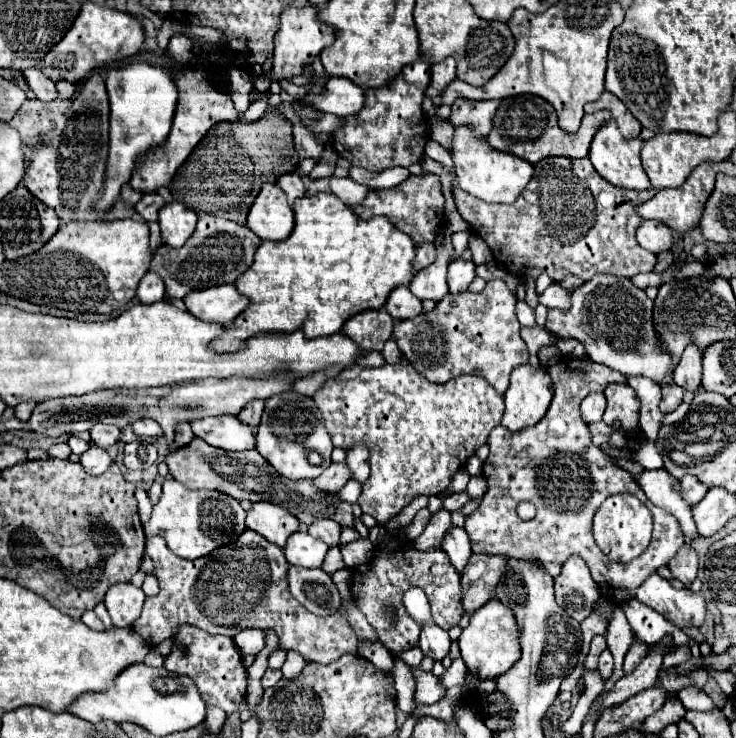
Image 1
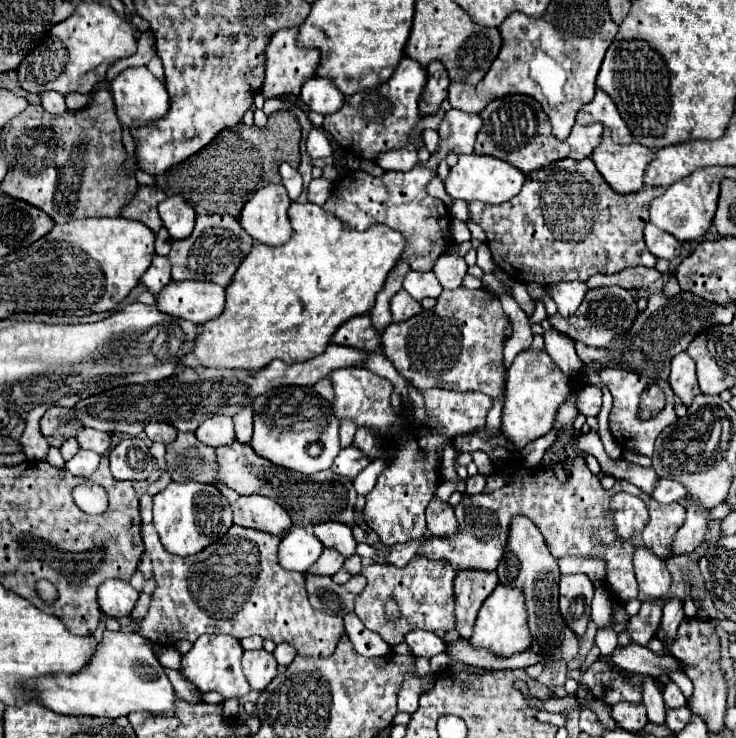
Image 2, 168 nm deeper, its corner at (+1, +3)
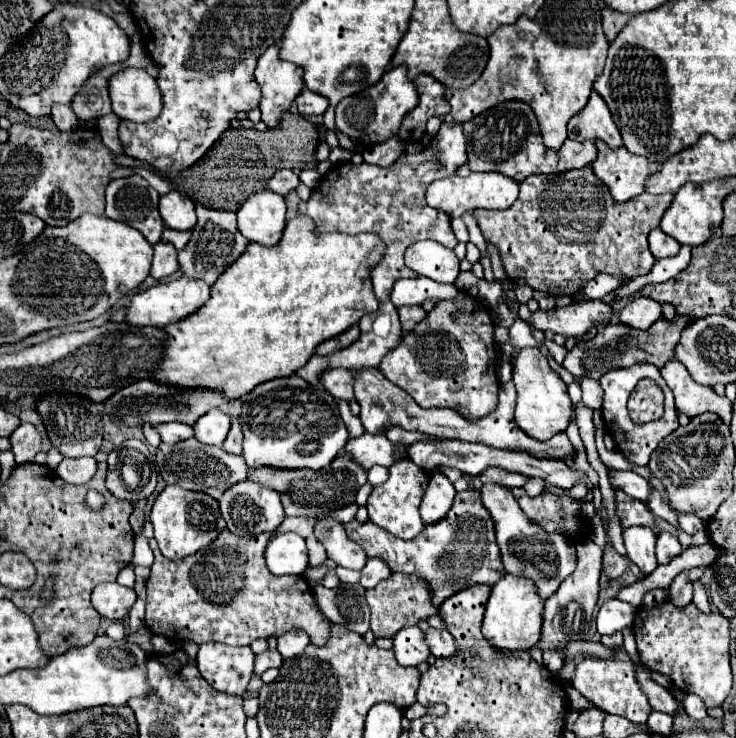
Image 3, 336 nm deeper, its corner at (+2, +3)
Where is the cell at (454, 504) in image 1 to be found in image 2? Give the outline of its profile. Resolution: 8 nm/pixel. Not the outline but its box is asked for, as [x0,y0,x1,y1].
[465,473,487,495]

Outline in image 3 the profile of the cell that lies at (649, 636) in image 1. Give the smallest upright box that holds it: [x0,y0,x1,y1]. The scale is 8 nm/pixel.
[682,693,706,721]

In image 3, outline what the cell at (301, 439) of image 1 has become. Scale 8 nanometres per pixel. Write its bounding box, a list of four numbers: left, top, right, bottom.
[240,375,348,469]

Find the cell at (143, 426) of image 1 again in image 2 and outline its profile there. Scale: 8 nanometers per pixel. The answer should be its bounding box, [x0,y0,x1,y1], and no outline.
[145,423,177,443]

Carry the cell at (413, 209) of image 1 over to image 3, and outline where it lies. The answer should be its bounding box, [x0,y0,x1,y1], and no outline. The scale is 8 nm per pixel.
[298,121,468,301]

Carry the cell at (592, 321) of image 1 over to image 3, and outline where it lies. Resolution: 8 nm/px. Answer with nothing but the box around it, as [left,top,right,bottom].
[530,299,612,339]

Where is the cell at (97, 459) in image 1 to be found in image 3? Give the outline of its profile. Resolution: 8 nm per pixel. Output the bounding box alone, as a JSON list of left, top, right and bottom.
[56,457,96,485]

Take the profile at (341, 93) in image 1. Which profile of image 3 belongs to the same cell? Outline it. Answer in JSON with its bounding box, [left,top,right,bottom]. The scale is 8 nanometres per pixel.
[296,89,330,115]

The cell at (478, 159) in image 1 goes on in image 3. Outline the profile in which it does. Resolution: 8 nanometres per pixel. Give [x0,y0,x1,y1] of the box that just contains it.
[426,171,518,217]

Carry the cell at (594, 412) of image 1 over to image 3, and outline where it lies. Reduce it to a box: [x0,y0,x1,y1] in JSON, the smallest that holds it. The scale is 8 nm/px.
[580,379,604,411]

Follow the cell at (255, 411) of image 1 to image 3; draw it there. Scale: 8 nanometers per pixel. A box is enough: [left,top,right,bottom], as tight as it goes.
[222,417,244,455]

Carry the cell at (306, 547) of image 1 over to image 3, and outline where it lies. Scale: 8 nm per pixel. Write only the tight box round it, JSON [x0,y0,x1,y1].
[266,533,308,575]

